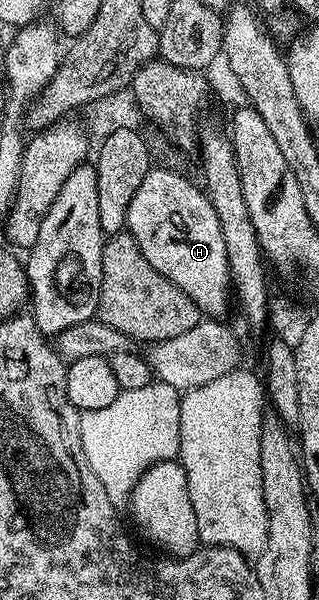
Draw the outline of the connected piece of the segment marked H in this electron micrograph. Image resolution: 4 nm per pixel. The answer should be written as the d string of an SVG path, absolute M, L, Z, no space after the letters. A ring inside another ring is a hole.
M154 166L143 177L143 185L135 189L135 197L131 197L131 205L127 209L126 228L135 237L143 257L156 271L163 273L201 311L202 316L218 321L226 318L231 303L231 280L227 265L227 245L223 245L223 229L219 229L219 217L215 217L215 209L205 196L204 190L197 187L185 175L177 171L168 171L165 167Z

